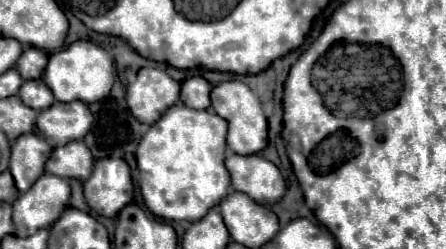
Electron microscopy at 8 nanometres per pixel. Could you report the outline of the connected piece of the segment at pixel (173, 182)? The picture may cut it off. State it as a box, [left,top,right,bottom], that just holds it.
[136,101,230,221]

